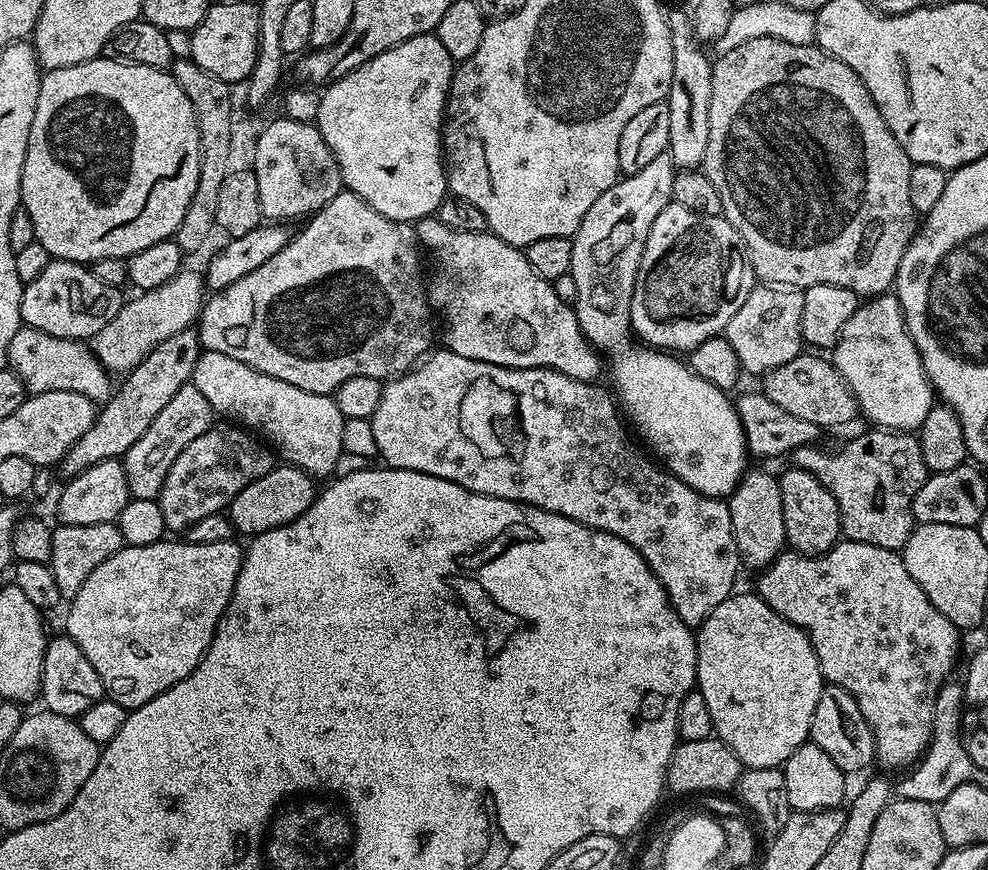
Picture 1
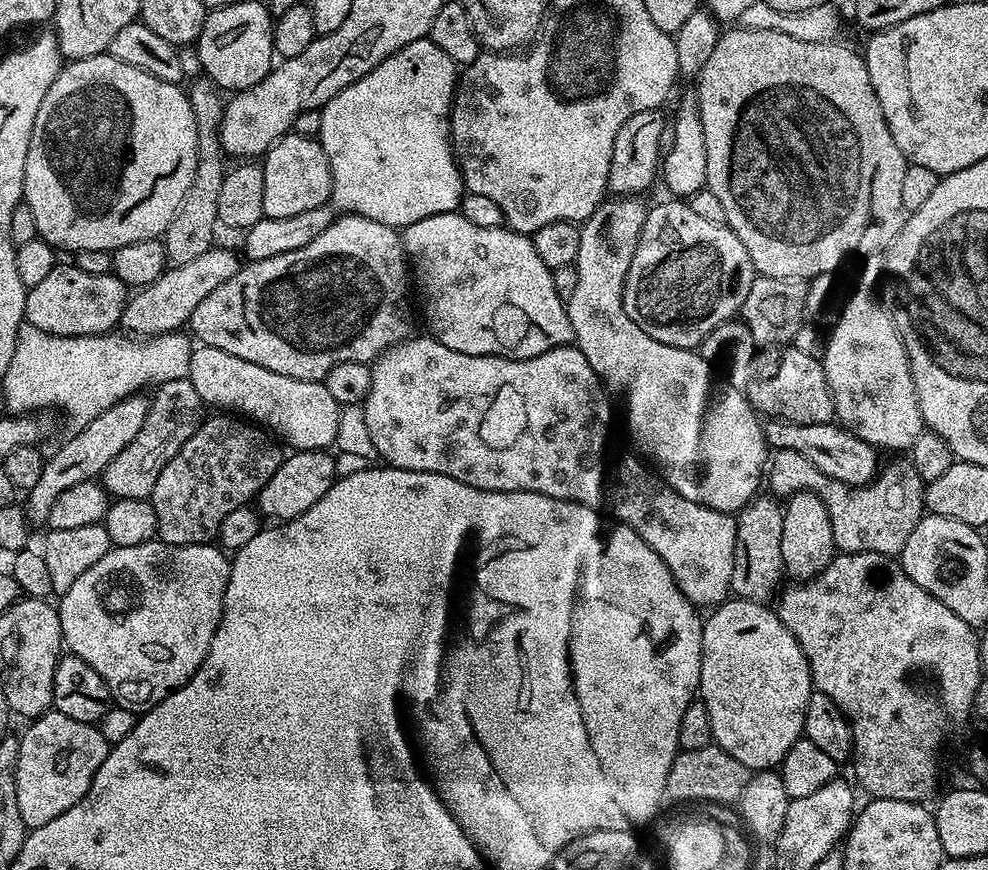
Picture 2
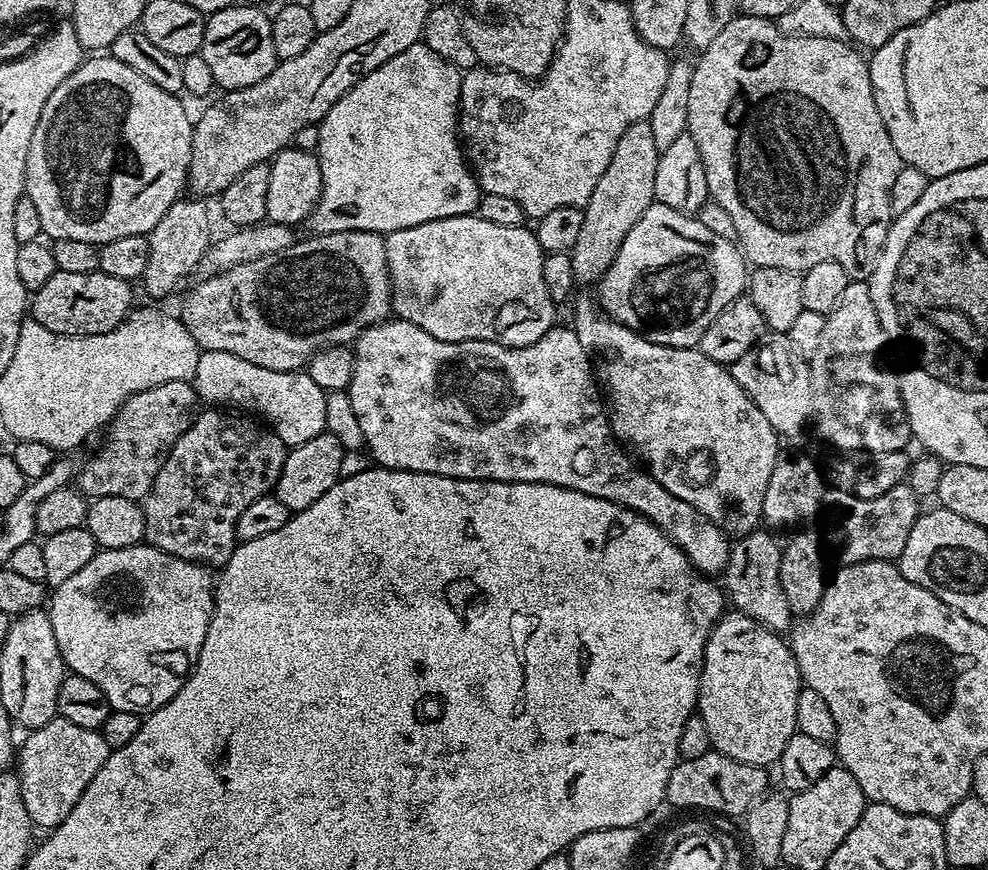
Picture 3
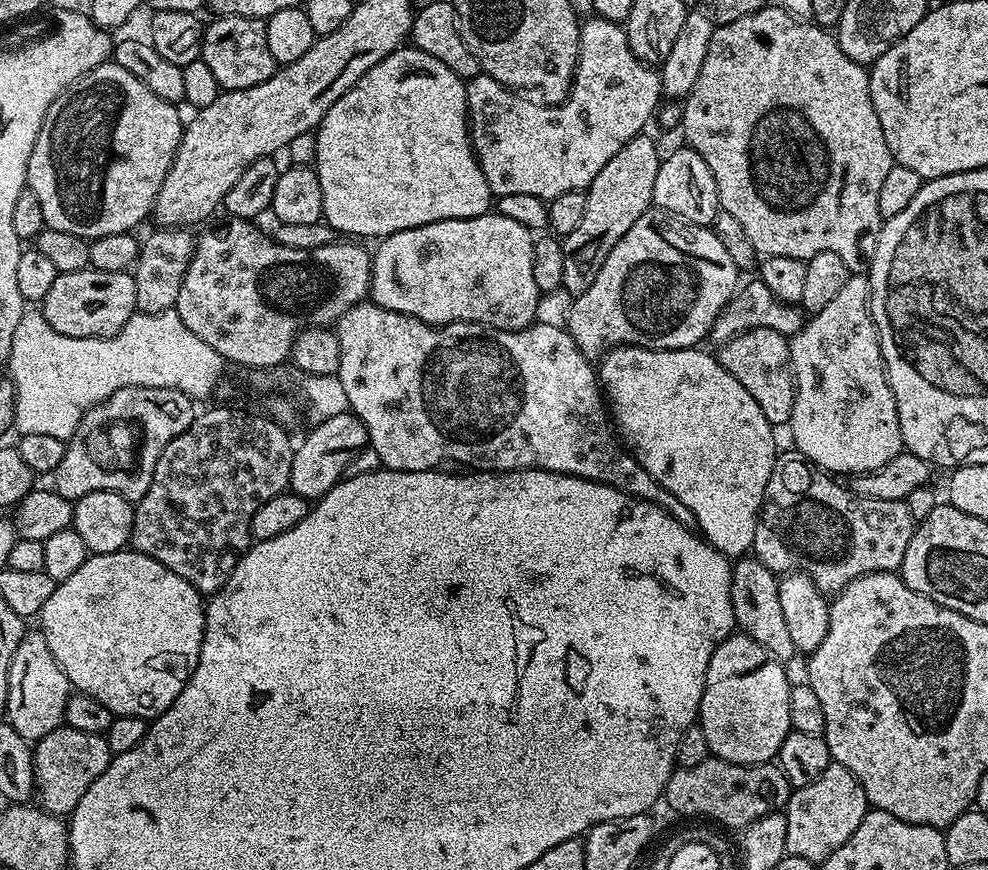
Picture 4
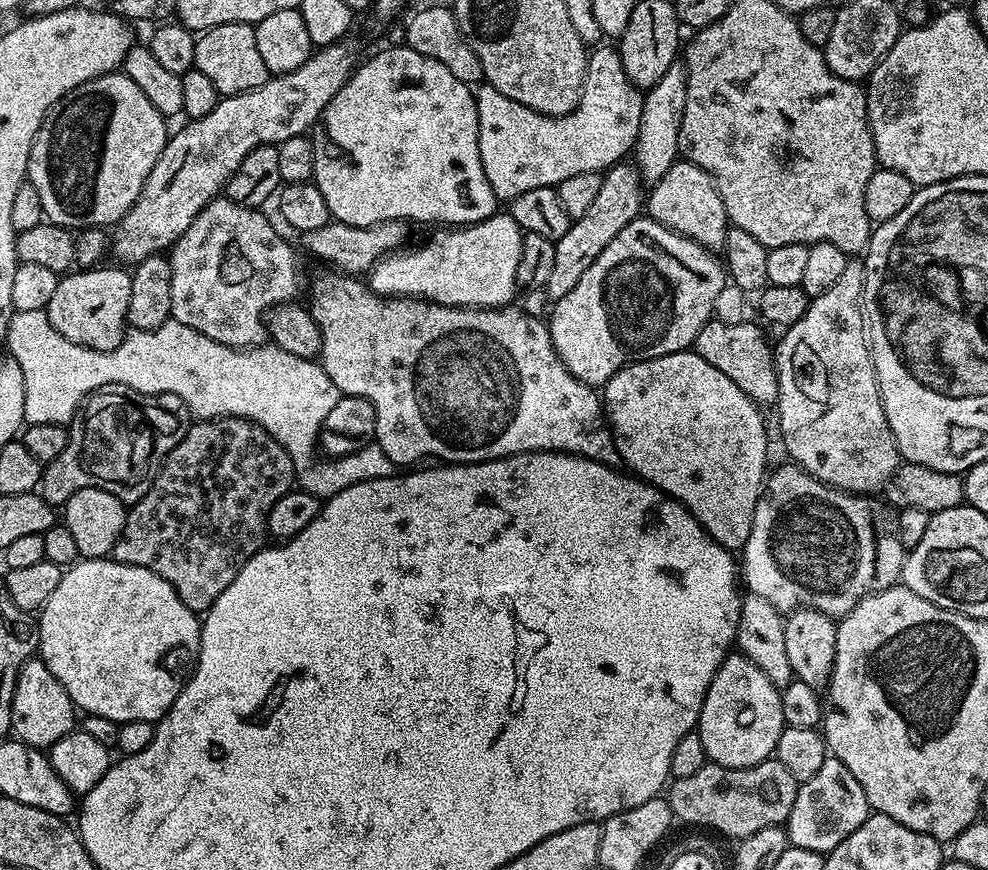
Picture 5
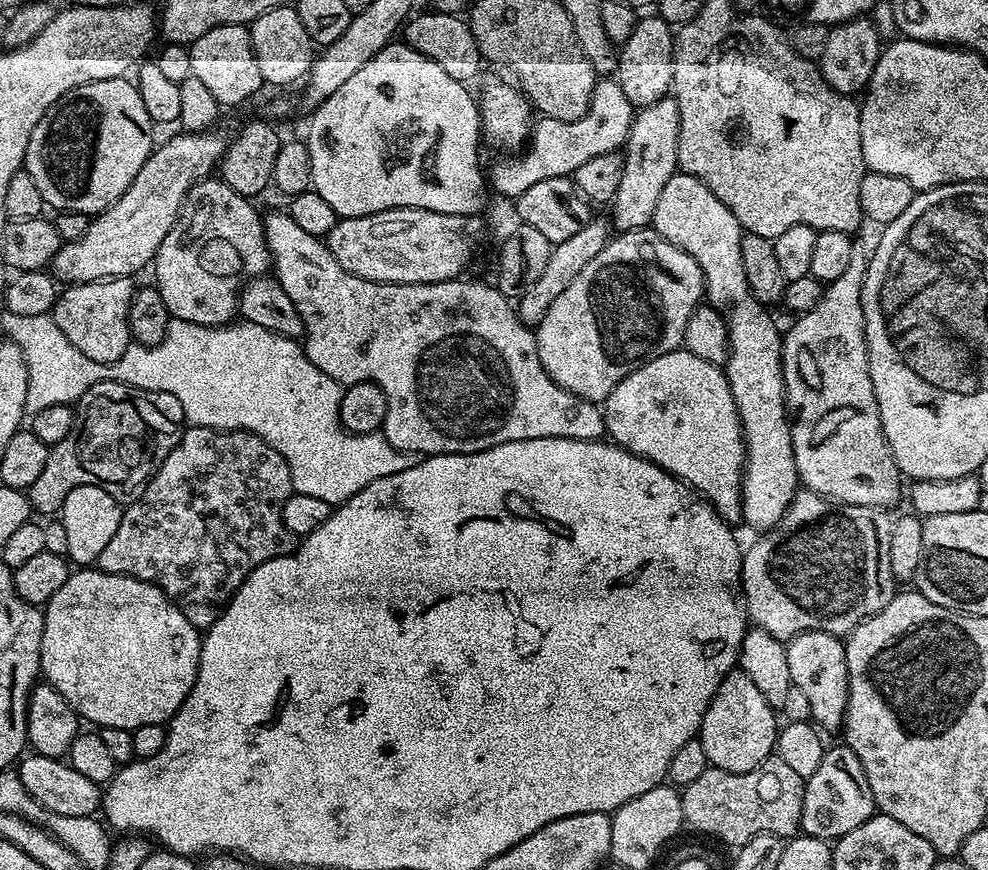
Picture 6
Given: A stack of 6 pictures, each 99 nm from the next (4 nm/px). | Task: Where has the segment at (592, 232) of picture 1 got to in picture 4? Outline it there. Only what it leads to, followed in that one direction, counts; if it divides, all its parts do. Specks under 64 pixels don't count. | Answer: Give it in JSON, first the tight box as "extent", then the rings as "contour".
{"extent":[598,344,778,558],"contour":[[[629,344],[609,348],[603,356],[599,357],[598,379],[610,413],[611,423],[614,425],[615,435],[622,441],[623,447],[631,452],[632,457],[644,467],[646,474],[650,474],[650,478],[654,478],[654,482],[658,482],[667,492],[674,494],[674,498],[678,498],[678,502],[682,502],[682,506],[686,506],[686,510],[690,510],[699,535],[703,536],[708,543],[713,544],[724,556],[740,558],[752,552],[766,482],[770,482],[772,467],[778,455],[776,436],[772,433],[775,432],[774,425],[768,421],[766,414],[762,414],[762,406],[758,406],[758,402],[754,402],[754,398],[750,398],[750,393],[742,387],[742,382],[738,382],[738,378],[734,378],[734,374],[726,371],[713,353],[711,356],[708,352],[700,351],[699,347],[654,350],[653,348],[635,348]]]}

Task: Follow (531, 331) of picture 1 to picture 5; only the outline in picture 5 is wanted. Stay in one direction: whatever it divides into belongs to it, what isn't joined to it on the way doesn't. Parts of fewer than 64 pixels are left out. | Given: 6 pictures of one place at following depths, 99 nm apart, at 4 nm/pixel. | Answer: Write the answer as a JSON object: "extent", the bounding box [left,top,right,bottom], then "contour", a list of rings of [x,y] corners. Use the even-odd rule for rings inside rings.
{"extent":[366,214,524,308],"contour":[[[497,214],[477,224],[433,232],[436,233],[421,248],[389,254],[375,264],[366,276],[368,287],[379,296],[410,296],[455,308],[502,308],[515,301],[512,299],[518,293],[516,275],[524,232],[510,214]],[[471,244],[474,251],[484,252],[484,256],[478,257],[476,264],[460,264],[460,255]]]}

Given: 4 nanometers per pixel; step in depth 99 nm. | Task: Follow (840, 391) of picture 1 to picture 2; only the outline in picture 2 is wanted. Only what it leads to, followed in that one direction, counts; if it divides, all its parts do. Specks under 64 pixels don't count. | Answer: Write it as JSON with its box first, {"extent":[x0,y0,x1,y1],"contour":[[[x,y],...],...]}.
{"extent":[742,346,834,424],"contour":[[[768,346],[757,351],[756,356],[743,373],[744,384],[742,391],[751,402],[753,408],[761,417],[774,420],[789,420],[795,424],[831,424],[834,420],[834,409],[832,407],[832,395],[830,386],[826,382],[823,363],[816,360],[808,352],[803,352],[796,346]]]}

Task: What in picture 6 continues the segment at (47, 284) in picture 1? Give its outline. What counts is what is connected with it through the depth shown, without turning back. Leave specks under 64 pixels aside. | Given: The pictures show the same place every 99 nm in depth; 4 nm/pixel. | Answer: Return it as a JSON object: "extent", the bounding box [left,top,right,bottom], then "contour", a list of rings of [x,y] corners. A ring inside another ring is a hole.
{"extent":[50,276,133,364],"contour":[[[127,276],[115,280],[95,280],[89,284],[74,284],[65,287],[57,295],[56,307],[50,315],[56,321],[58,330],[70,338],[86,358],[95,364],[112,364],[128,349],[128,311],[132,305],[133,281]],[[65,291],[65,292],[64,292]]]}

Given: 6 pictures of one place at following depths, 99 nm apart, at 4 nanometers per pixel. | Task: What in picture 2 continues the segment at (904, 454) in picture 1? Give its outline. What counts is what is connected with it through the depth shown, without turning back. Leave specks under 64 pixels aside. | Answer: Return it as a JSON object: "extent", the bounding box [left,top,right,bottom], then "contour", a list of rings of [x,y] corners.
{"extent":[766,449,926,558],"contour":[[[775,449],[771,453],[770,459],[766,464],[766,484],[770,489],[771,495],[776,498],[787,498],[795,492],[812,492],[826,506],[830,516],[830,530],[834,532],[834,542],[840,552],[873,552],[893,558],[899,557],[900,551],[906,546],[906,538],[914,534],[914,526],[926,515],[924,507],[924,490],[926,481],[914,470],[911,459],[892,458],[888,465],[883,465],[882,471],[876,479],[869,484],[863,484],[855,488],[846,482],[838,482],[838,478],[830,478],[822,474],[822,470],[817,470],[815,466],[810,466],[802,454],[794,450]]]}

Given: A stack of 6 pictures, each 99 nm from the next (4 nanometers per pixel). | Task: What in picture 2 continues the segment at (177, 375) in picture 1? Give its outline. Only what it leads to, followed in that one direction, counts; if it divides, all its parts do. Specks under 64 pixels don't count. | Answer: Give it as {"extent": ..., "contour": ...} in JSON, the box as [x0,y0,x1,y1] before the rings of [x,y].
{"extent":[26,394,149,525],"contour":[[[133,394],[122,398],[110,410],[98,414],[84,428],[75,429],[72,437],[57,450],[53,456],[49,455],[42,466],[42,478],[38,478],[37,484],[26,493],[26,511],[28,513],[29,525],[47,525],[50,506],[54,506],[54,498],[62,494],[65,490],[70,490],[78,486],[78,482],[83,480],[96,480],[103,477],[106,466],[122,454],[130,442],[134,442],[134,434],[142,430],[142,422],[148,413],[149,397],[144,394]]]}

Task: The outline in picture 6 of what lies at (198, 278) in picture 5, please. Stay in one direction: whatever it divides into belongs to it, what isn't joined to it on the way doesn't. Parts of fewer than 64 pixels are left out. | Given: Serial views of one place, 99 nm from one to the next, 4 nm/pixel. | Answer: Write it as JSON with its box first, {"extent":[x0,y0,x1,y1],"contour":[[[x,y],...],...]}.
{"extent":[154,178,272,324],"contour":[[[209,178],[200,180],[188,192],[188,196],[184,199],[184,205],[180,207],[180,216],[174,222],[174,226],[170,230],[170,234],[166,234],[166,238],[162,238],[162,246],[158,246],[156,251],[156,259],[154,261],[154,269],[156,268],[156,280],[154,287],[162,294],[162,302],[166,306],[169,317],[185,320],[186,322],[194,322],[195,324],[227,324],[235,317],[238,312],[238,293],[242,287],[241,281],[232,280],[235,276],[244,276],[243,278],[255,278],[263,276],[272,268],[272,256],[268,252],[268,243],[264,237],[264,221],[261,213],[256,213],[256,208],[249,197],[238,194],[234,190],[230,190],[230,186],[226,186],[224,181],[219,178]]]}

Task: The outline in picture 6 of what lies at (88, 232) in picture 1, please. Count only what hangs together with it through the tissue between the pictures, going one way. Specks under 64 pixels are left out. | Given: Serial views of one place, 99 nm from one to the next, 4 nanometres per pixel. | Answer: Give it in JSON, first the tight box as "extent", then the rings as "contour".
{"extent":[24,76,154,218],"contour":[[[115,76],[109,80],[95,80],[89,84],[82,85],[81,88],[77,88],[63,103],[48,112],[42,118],[42,122],[38,122],[38,126],[33,130],[32,137],[28,143],[28,152],[24,155],[24,168],[30,174],[30,178],[34,178],[34,183],[38,185],[38,190],[42,190],[42,198],[49,209],[56,208],[55,210],[81,212],[83,216],[95,218],[101,212],[107,210],[114,202],[118,202],[118,198],[122,198],[122,194],[126,194],[126,190],[132,185],[134,178],[138,178],[144,163],[152,157],[154,151],[152,131],[154,131],[154,125],[150,114],[146,114],[142,94],[131,79]]]}

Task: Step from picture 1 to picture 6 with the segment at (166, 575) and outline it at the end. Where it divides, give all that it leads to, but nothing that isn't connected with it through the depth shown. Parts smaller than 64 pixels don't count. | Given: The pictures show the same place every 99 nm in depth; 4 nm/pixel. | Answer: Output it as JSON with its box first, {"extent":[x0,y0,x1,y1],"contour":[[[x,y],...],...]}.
{"extent":[40,566,202,730],"contour":[[[84,566],[68,575],[65,584],[62,585],[62,590],[58,590],[58,594],[54,594],[54,598],[50,598],[50,602],[43,605],[42,611],[44,613],[44,629],[40,647],[40,670],[43,679],[54,690],[58,690],[58,694],[62,694],[62,698],[66,698],[66,702],[70,702],[70,706],[76,711],[77,716],[83,718],[87,723],[88,720],[92,723],[89,725],[100,728],[118,726],[131,730],[138,726],[164,724],[172,719],[172,715],[180,709],[182,702],[190,694],[200,665],[202,636],[188,621],[186,614],[182,614],[180,607],[169,600],[164,591],[157,588],[155,584],[149,584],[147,580],[139,580],[133,576],[119,576],[99,571],[92,566]]]}

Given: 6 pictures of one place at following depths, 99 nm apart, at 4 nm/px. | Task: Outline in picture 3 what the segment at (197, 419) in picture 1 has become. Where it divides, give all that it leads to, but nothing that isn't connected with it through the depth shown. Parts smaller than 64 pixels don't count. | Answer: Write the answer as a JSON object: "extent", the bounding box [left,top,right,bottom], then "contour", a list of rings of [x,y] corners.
{"extent":[78,380,196,501],"contour":[[[187,380],[162,382],[128,397],[103,433],[104,445],[83,461],[78,477],[80,491],[89,498],[117,496],[143,501],[174,442],[196,420],[196,404],[196,389]]]}

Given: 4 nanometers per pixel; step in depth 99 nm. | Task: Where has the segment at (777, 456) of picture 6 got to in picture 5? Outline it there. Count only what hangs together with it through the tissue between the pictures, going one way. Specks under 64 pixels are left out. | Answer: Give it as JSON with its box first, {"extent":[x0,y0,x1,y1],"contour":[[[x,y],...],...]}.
{"extent":[646,159,730,250],"contour":[[[677,159],[670,170],[662,174],[660,181],[651,185],[646,196],[646,212],[651,219],[686,238],[696,240],[706,249],[720,250],[724,247],[730,221],[722,206],[722,198],[706,170],[694,166],[688,160]]]}

